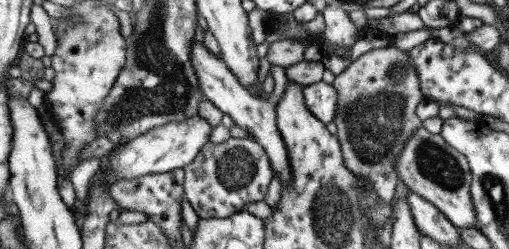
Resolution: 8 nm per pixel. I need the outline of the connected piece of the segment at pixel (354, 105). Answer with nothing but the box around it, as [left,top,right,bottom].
[330,42,423,204]

